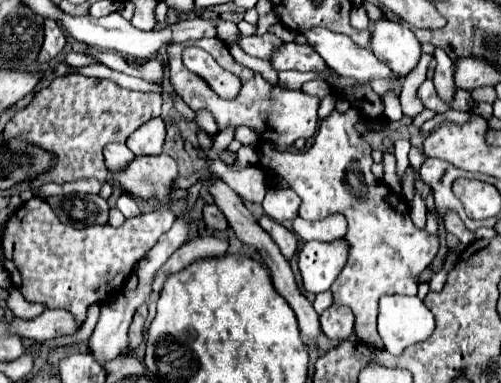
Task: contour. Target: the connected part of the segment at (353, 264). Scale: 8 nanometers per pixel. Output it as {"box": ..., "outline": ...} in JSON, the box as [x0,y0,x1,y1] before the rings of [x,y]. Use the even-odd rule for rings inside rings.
{"box":[257,107,439,351],"outline":[[[349,107],[345,113],[333,109],[331,115],[321,121],[319,133],[309,151],[291,153],[291,151],[271,147],[271,143],[265,141],[259,145],[257,153],[259,153],[259,163],[273,167],[291,185],[291,189],[301,197],[299,217],[303,217],[307,221],[321,221],[331,213],[343,213],[347,217],[349,227],[347,227],[345,239],[351,245],[349,261],[343,267],[343,271],[339,273],[337,281],[331,285],[331,291],[333,291],[333,299],[337,305],[345,305],[353,311],[355,333],[357,333],[359,341],[363,341],[367,347],[377,351],[377,349],[383,349],[383,343],[381,343],[377,327],[375,327],[379,297],[393,295],[393,293],[417,295],[417,277],[419,277],[421,269],[425,269],[433,261],[439,248],[439,238],[438,234],[429,235],[425,229],[417,229],[409,219],[407,201],[373,177],[371,147],[367,141],[363,141],[363,137],[355,129],[355,125],[359,121],[363,121],[363,117],[361,117],[361,111],[355,107]]]}

